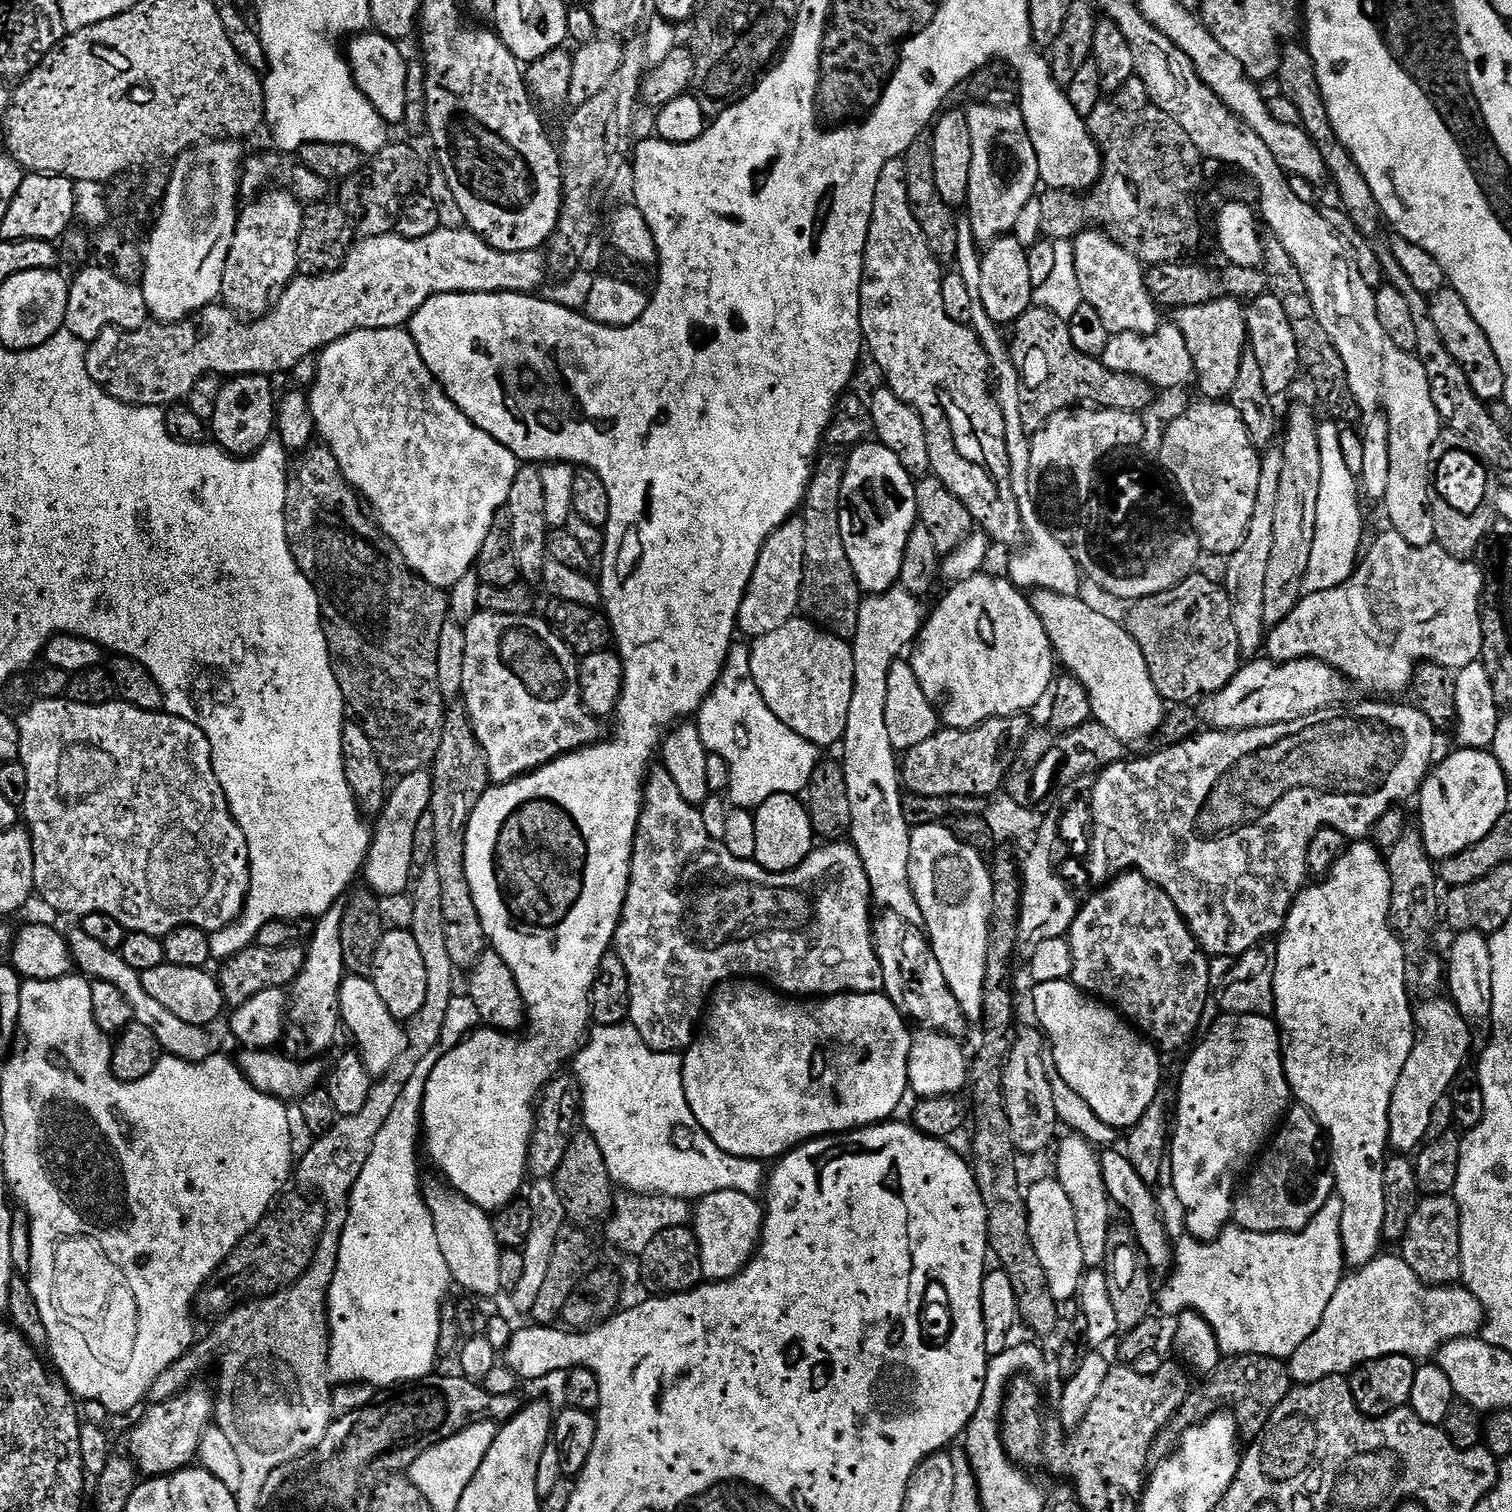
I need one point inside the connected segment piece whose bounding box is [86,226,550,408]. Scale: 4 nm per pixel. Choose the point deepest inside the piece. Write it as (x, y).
(386, 279)

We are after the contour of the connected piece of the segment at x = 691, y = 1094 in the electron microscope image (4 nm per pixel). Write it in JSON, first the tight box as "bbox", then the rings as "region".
{"bbox":[682,978,910,1162],"region":[[[752,978],[726,980],[712,989],[702,1027],[693,1039],[692,1045],[682,1056],[686,1102],[690,1106],[694,1118],[702,1126],[702,1130],[706,1130],[708,1137],[723,1152],[741,1156],[747,1160],[772,1162],[785,1156],[793,1148],[799,1148],[807,1140],[814,1140],[818,1136],[851,1132],[854,1128],[891,1121],[895,1117],[892,1115],[895,1114],[896,1107],[903,1102],[904,1095],[907,1097],[910,1092],[908,1086],[908,1045],[910,1043],[908,1028],[910,1029],[910,1024],[904,1013],[884,992],[846,992],[839,996],[808,998],[801,1002],[796,998],[785,998],[779,991]]]}

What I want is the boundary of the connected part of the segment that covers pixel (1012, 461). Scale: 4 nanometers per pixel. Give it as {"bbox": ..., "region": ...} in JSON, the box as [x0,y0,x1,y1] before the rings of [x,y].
{"bbox":[1005,415,1082,596],"region":[[[1005,415],[1006,422],[1006,446],[1008,447],[1008,465],[1010,466],[1010,482],[1020,501],[1020,516],[1024,520],[1026,529],[1026,545],[1028,549],[1020,552],[1008,564],[1007,579],[1011,580],[1017,588],[1021,590],[1050,590],[1063,596],[1077,595],[1081,590],[1082,568],[1072,557],[1072,552],[1063,544],[1056,540],[1056,536],[1051,527],[1040,518],[1037,509],[1033,504],[1031,494],[1028,492],[1028,475],[1030,474],[1031,442],[1029,433],[1026,431],[1026,420],[1023,415]]]}

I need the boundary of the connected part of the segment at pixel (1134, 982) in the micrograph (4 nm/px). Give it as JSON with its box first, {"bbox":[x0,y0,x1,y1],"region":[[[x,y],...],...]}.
{"bbox":[1066,872,1212,1053],"region":[[[1125,872],[1096,891],[1100,892],[1079,905],[1066,937],[1072,951],[1072,983],[1111,1004],[1129,1024],[1157,1045],[1161,1053],[1187,1049],[1208,1004],[1208,987],[1212,984],[1209,957],[1192,937],[1188,923],[1171,898],[1140,872]]]}

